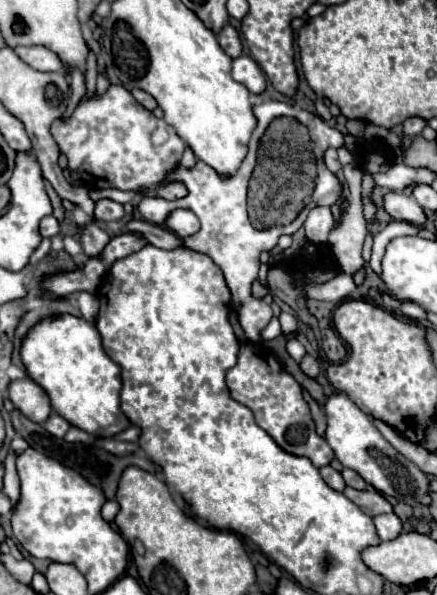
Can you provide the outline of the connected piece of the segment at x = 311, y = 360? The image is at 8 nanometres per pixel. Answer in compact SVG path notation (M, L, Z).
M307 354L303 358L302 362L300 363L300 367L307 376L314 379L320 372L320 366L318 360L309 354Z

